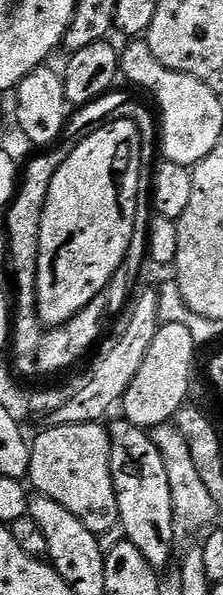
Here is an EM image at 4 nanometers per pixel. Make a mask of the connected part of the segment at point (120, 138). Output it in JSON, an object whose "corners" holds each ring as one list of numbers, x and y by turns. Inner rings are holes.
{"corners":[[118,118,99,127,94,133,84,135,81,142,72,147,70,156,66,156,66,164,58,168,57,175,50,182,46,208,42,212,42,236,38,252,36,311,45,327,66,325,102,293,123,264,134,236,141,173,140,129,128,118],[116,166,120,166,120,186,116,183]]}

